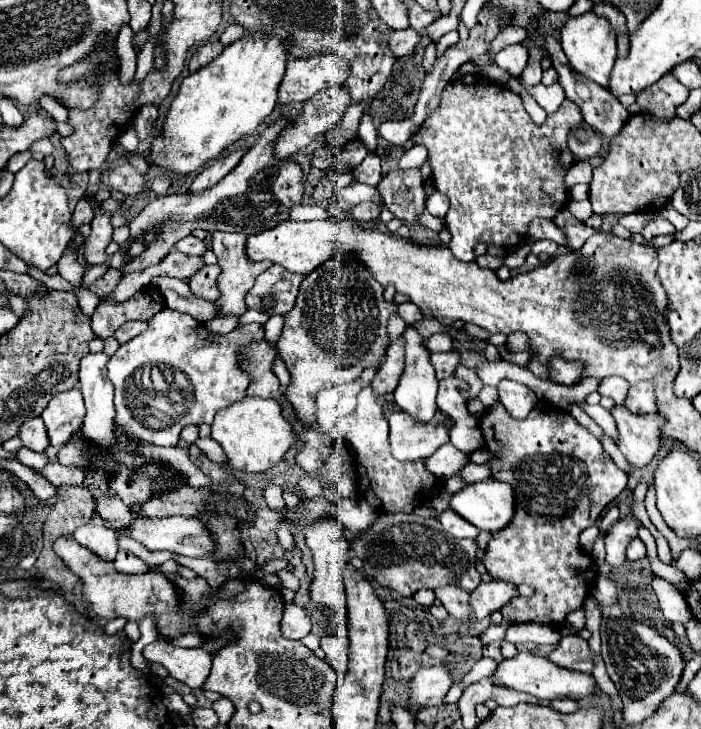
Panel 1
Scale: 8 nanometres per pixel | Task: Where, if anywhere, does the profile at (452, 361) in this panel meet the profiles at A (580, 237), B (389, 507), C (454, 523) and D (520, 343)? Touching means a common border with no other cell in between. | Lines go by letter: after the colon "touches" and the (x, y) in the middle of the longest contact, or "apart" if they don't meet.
A: apart
B: apart
C: apart
D: apart

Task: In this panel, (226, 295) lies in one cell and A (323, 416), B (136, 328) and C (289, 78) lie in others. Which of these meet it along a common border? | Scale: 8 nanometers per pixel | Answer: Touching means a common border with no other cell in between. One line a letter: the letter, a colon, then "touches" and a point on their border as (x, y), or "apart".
A: apart
B: apart
C: apart

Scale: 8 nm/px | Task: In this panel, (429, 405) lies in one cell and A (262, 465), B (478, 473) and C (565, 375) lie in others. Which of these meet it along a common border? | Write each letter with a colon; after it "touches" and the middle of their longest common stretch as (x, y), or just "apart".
A: apart
B: apart
C: apart

